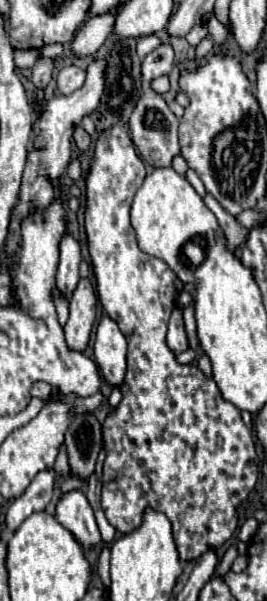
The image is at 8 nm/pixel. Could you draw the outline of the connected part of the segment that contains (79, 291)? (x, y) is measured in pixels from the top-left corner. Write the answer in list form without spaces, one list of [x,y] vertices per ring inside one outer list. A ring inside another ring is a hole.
[[[82,278],[70,300],[70,318],[64,326],[64,334],[70,348],[84,350],[90,340],[90,332],[96,320],[96,294],[92,282]]]

